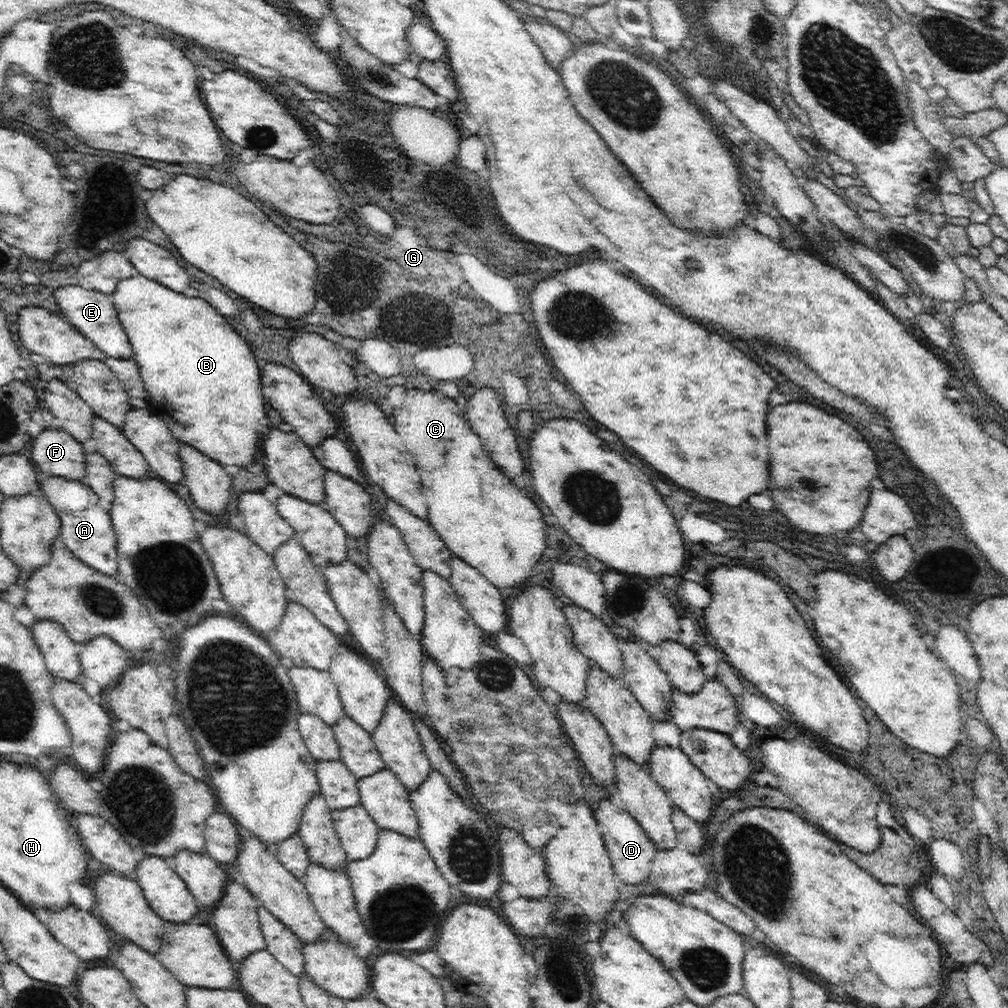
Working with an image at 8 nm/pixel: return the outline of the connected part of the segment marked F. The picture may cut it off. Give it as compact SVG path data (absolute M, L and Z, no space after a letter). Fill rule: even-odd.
M46 428L34 439L31 460L46 476L80 481L86 468L82 449L64 429Z

